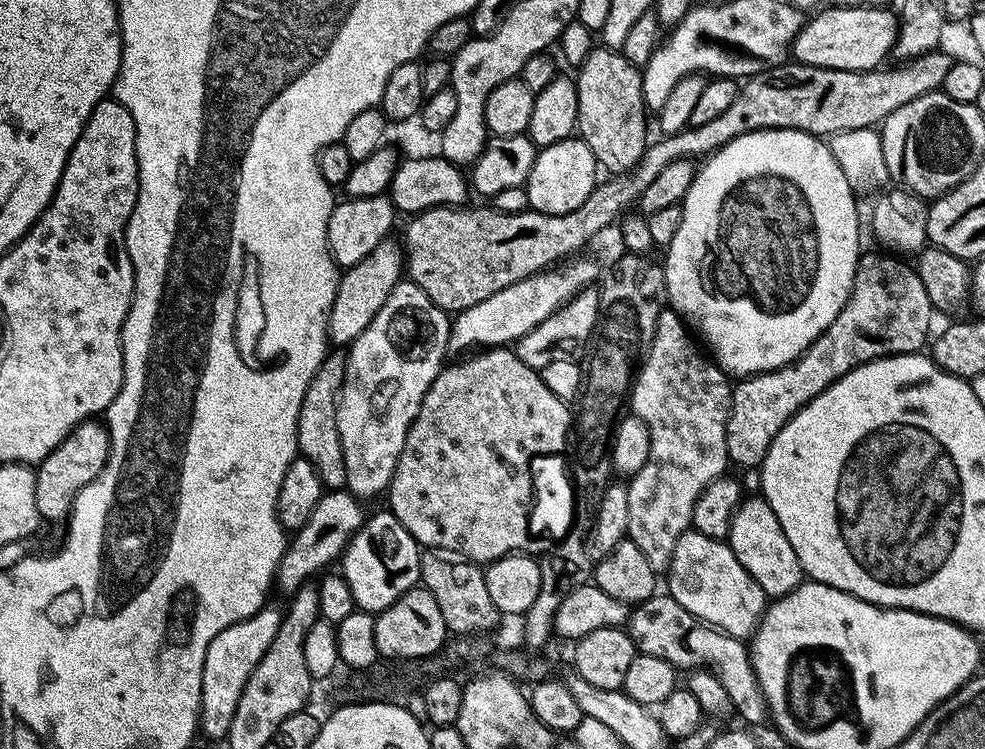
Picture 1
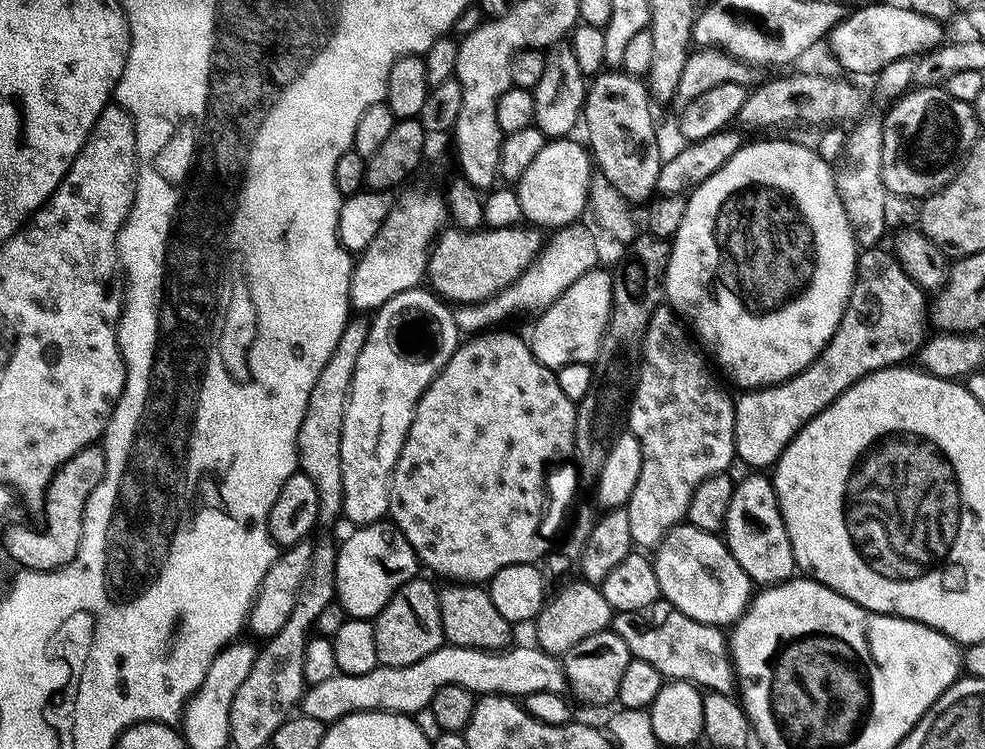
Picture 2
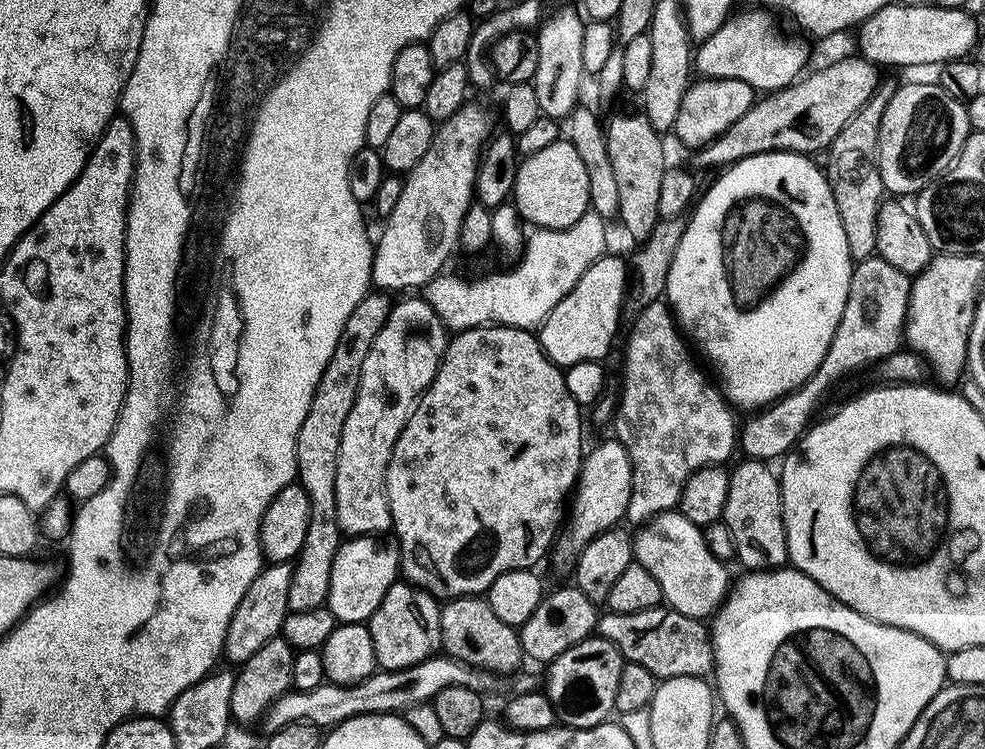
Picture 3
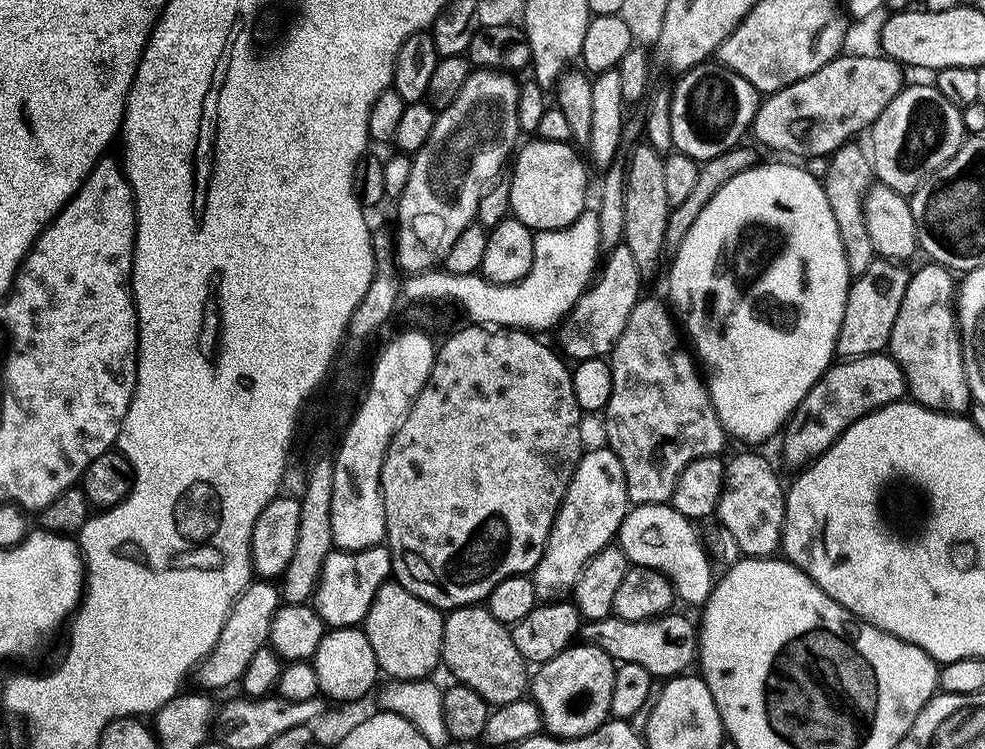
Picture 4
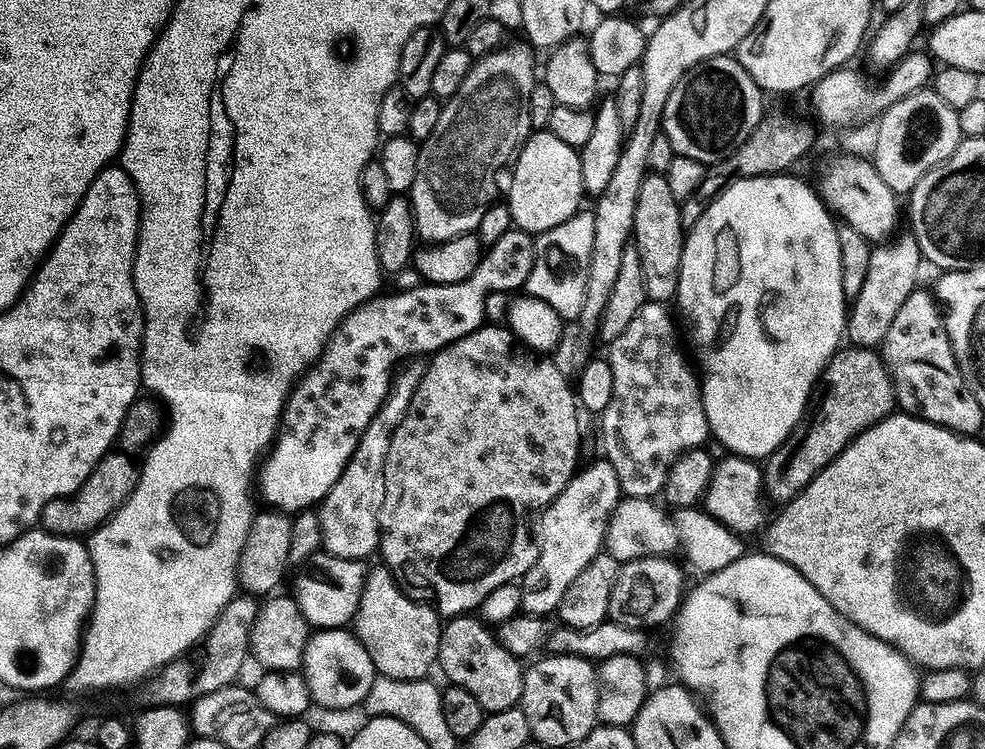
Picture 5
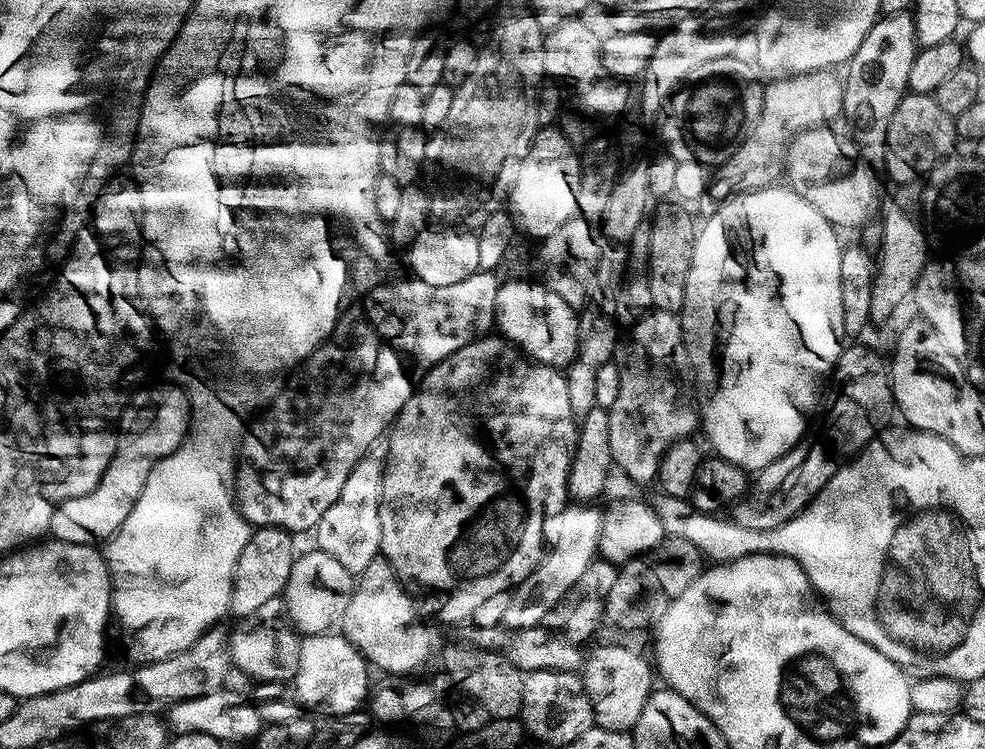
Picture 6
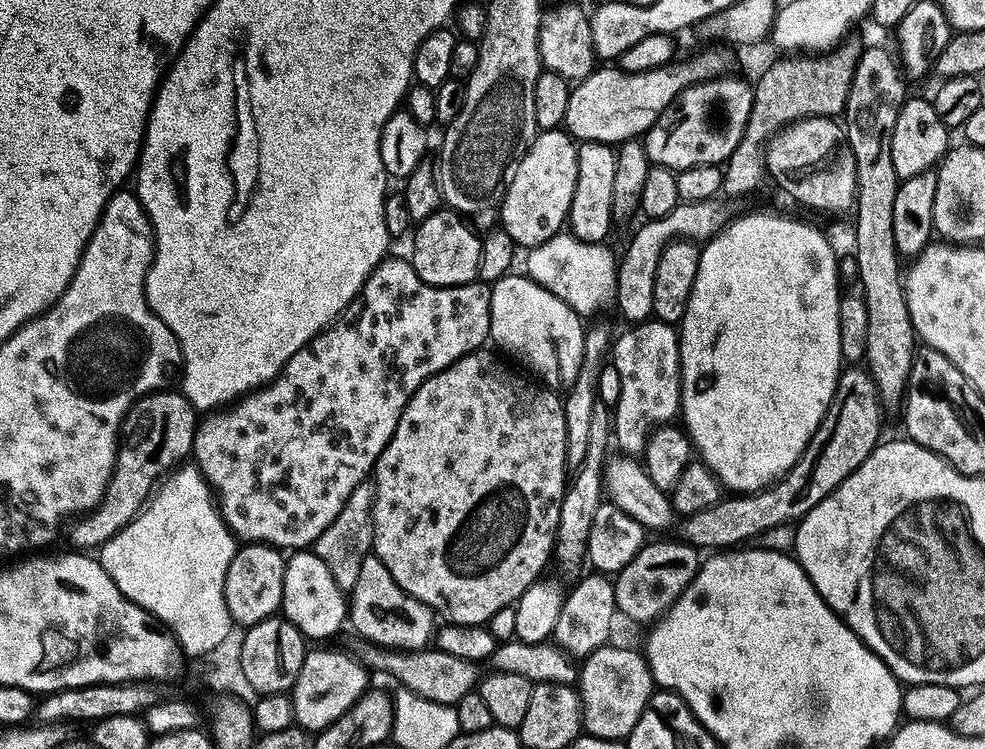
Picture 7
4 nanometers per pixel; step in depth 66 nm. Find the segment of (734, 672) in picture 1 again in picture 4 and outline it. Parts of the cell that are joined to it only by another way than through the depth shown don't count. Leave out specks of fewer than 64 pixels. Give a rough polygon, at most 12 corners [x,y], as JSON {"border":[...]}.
{"border":[[669,614],[585,625],[587,643],[655,679],[689,671],[697,625]]}

